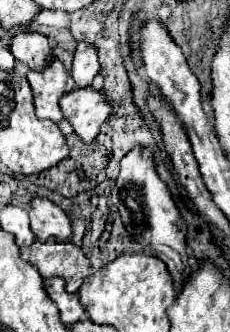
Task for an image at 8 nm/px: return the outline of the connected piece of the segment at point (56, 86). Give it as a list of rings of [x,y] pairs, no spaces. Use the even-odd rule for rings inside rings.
[[[54,56],[48,68],[44,68],[44,72],[28,72],[26,78],[34,94],[36,116],[50,118],[60,124],[62,112],[60,112],[58,100],[64,96],[66,82],[68,82],[68,72],[64,64]]]

